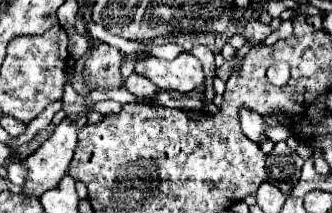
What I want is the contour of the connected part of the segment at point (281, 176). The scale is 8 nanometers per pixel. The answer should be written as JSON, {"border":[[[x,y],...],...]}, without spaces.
{"border":[[[278,142],[274,150],[268,154],[266,160],[266,172],[268,182],[290,182],[290,186],[300,178],[300,168],[304,164],[304,158],[290,150],[286,142]]]}

